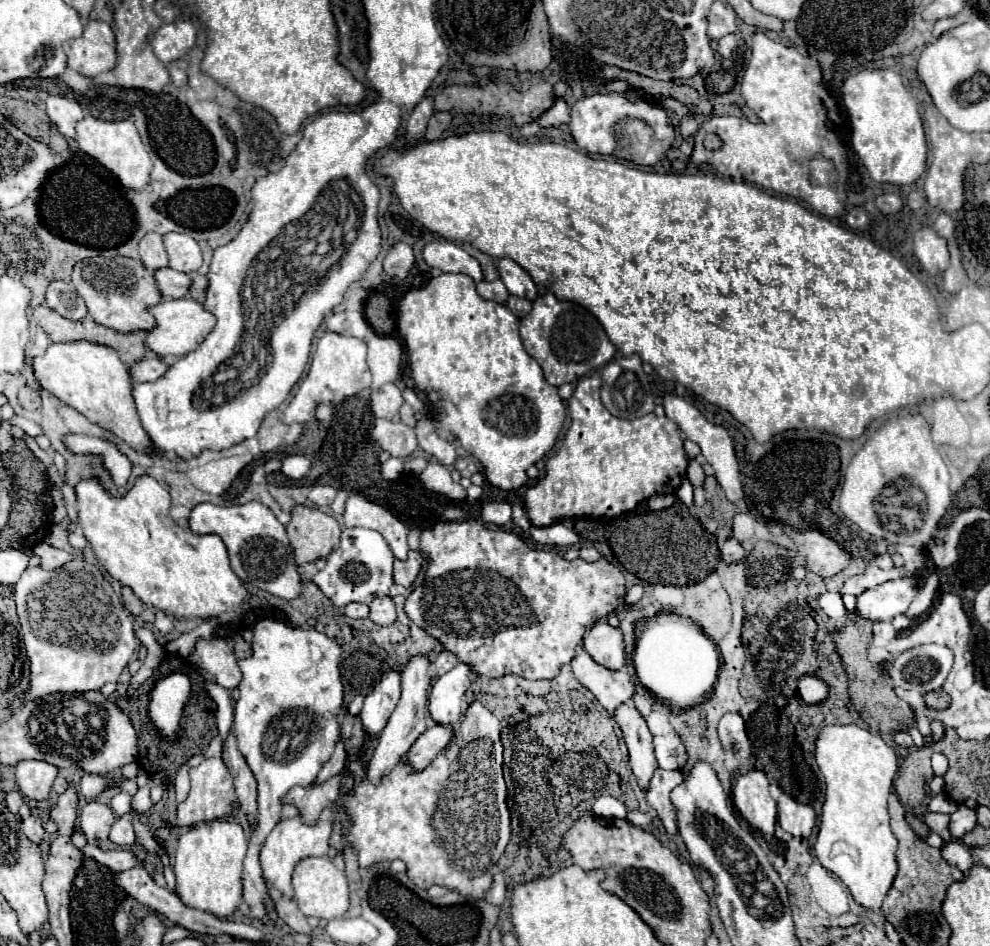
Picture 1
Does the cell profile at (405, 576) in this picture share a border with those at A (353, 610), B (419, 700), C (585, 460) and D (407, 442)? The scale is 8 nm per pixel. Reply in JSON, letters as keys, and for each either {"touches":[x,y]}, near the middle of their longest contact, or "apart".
{"A":"apart","B":"apart","C":"apart","D":"apart"}

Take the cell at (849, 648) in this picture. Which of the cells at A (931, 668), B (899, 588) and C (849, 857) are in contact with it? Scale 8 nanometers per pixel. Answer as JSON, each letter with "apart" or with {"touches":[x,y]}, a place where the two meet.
{"A":{"touches":[889,680]},"B":{"touches":[861,618]},"C":{"touches":[873,731]}}

